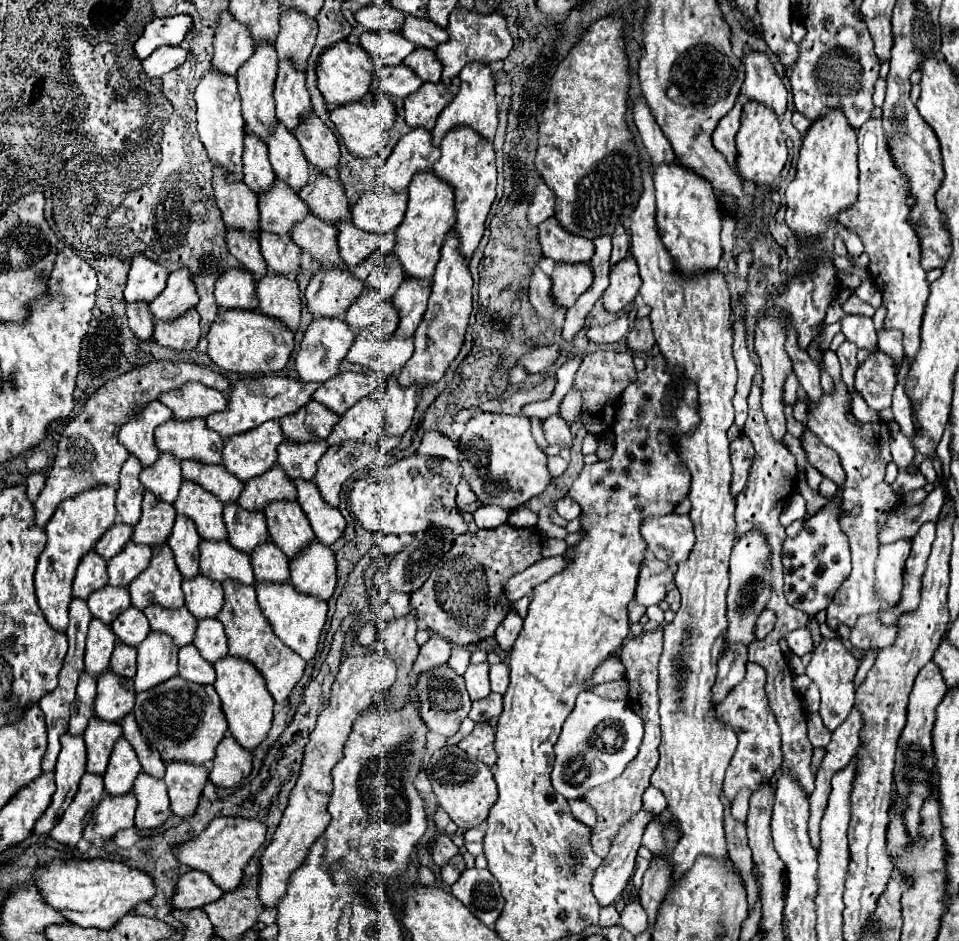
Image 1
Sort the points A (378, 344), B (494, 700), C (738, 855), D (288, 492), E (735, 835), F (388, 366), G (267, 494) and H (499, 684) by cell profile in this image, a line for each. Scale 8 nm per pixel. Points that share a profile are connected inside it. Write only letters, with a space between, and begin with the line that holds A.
A F
B
C E
D G
H

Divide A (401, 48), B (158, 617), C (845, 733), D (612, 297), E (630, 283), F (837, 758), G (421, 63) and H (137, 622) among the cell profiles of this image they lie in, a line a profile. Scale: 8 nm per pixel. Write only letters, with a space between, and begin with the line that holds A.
A
B
C F
D E
G
H

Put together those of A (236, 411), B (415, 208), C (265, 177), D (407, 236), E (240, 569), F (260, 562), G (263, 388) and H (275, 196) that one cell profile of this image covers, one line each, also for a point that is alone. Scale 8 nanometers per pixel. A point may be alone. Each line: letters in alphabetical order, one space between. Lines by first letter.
A G
B D
C
E
F
H

